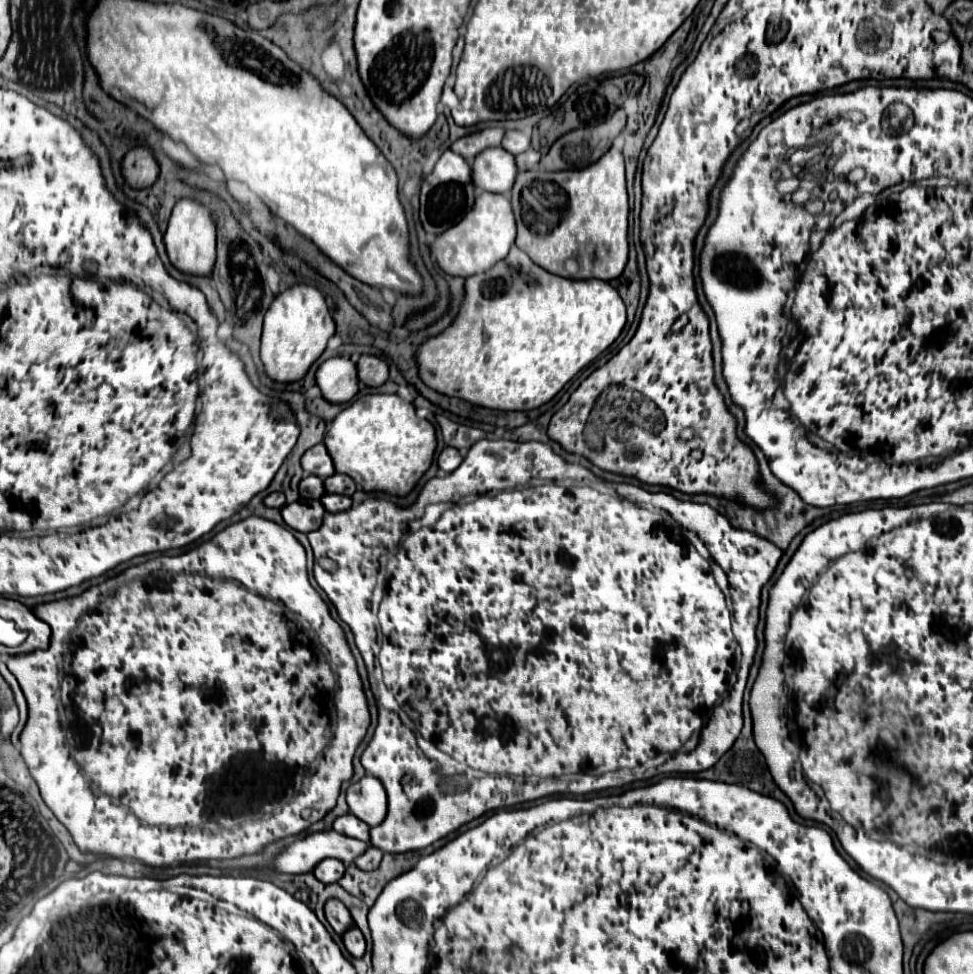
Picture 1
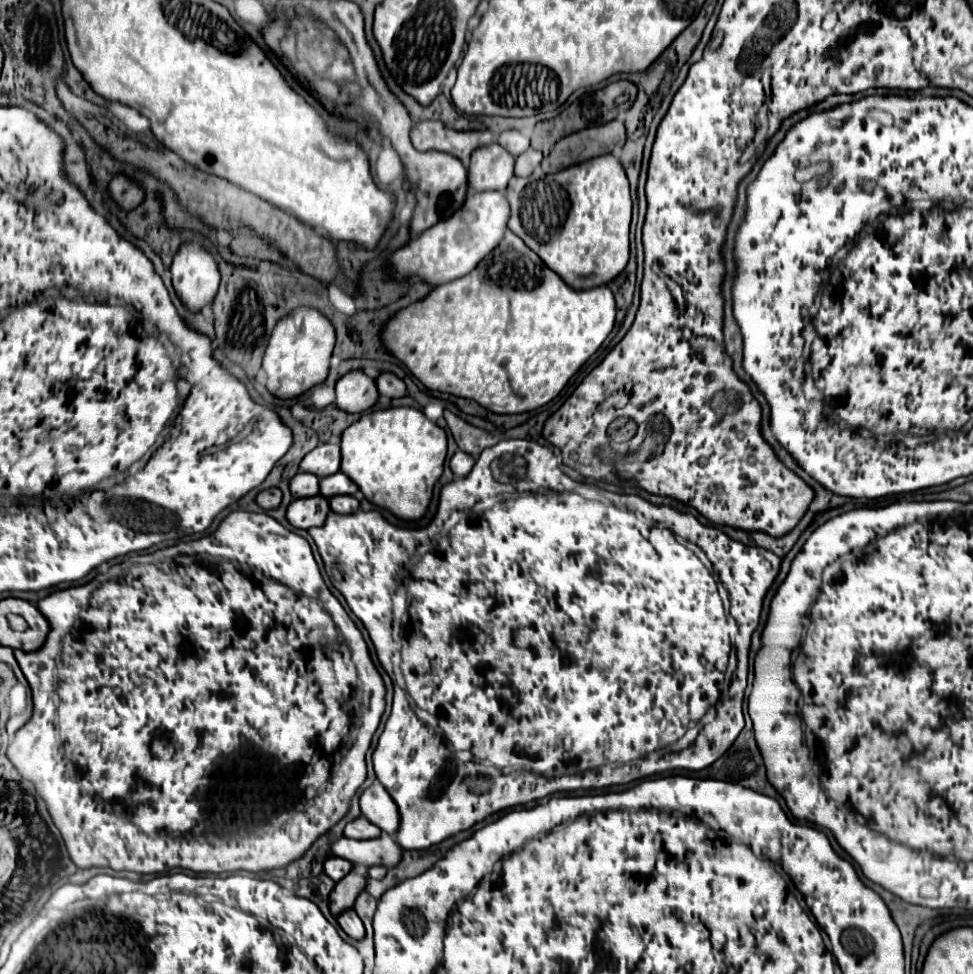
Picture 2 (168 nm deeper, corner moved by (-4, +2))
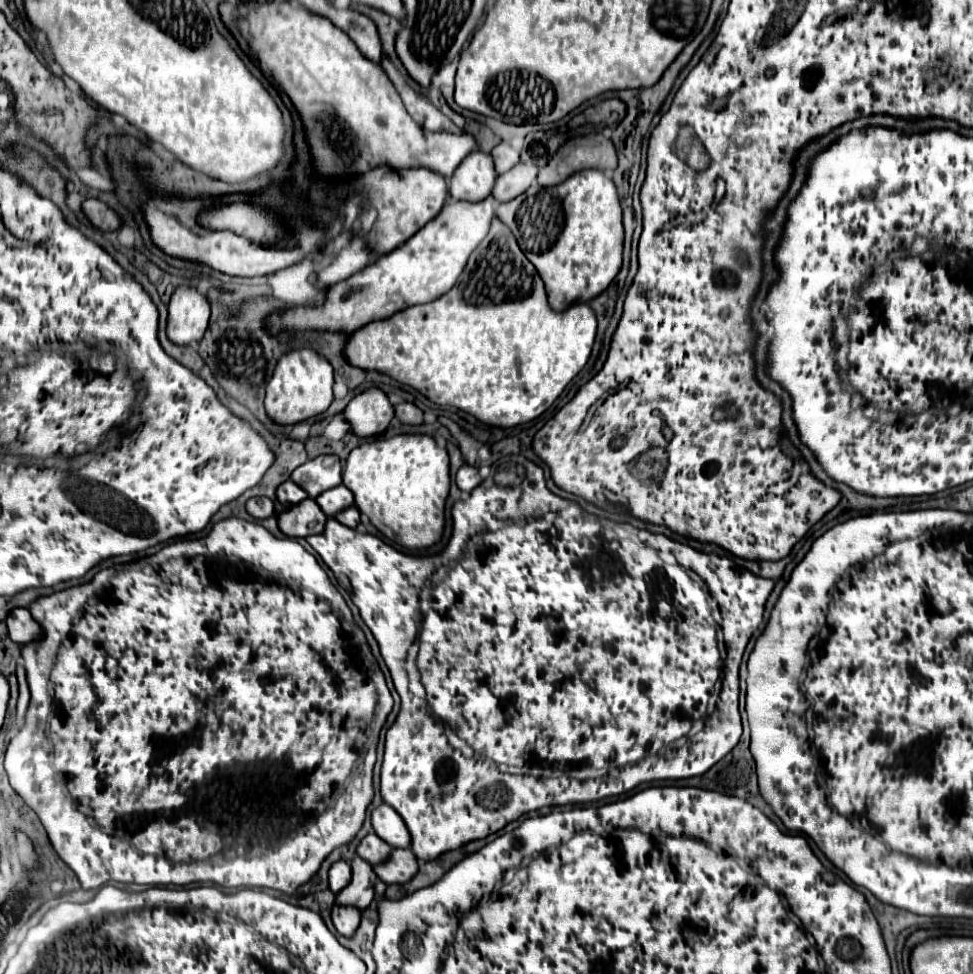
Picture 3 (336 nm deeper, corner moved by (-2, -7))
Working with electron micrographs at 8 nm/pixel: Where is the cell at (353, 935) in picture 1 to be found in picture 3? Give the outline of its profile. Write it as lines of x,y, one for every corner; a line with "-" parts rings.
336,904
332,908
332,922
342,936
352,936
356,932
356,928
360,926
360,916
362,912
356,906

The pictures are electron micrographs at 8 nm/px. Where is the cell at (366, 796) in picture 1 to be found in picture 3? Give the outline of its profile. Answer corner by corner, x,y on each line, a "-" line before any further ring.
380,804
372,812
374,832
392,848
410,848
410,832
402,816
388,804

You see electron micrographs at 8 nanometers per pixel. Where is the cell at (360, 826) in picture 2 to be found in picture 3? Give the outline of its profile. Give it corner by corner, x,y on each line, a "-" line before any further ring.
368,834
360,842
356,854
362,856
364,860
368,860
370,864
374,864
374,862
386,862
386,854
390,854
390,850
392,848
386,842
382,842
382,838
378,838
376,834

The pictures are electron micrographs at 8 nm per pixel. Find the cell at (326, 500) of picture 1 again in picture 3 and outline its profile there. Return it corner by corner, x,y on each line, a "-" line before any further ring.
350,506
350,508
342,510
340,514
336,514
336,520
338,520
338,522
342,522
344,526
356,528
356,526
358,526
358,522
360,522
360,512
358,512
354,506

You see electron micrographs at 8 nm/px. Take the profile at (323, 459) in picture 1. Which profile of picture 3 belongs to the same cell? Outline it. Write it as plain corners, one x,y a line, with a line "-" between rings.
318,456
304,462
292,472
294,484
306,490
308,498
316,500
318,494
342,484
342,464
338,456

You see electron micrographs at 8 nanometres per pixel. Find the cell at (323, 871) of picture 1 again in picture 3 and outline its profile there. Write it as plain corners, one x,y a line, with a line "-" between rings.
348,862
332,864
332,868
330,868
330,890
334,894
338,894
342,888
348,886
350,878
352,878
352,870
350,870

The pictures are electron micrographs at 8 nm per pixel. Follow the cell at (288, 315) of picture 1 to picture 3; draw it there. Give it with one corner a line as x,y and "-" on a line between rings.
310,348
292,350
280,358
272,380
266,386
266,414
272,418
272,422
280,426
298,424
308,418
314,418
326,412
326,408
330,408
334,400
332,386
334,386
332,366
320,354
316,354

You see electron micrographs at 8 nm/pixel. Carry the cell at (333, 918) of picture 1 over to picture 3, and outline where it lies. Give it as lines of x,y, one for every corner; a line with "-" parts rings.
358,856
352,858
350,866
352,866
352,880
342,892
336,894
336,904
350,904
364,910
374,900
374,884
378,876
374,874
372,864
366,862
364,858

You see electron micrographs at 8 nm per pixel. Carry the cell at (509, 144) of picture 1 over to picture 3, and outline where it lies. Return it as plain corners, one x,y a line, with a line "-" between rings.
500,142
492,152
490,156
494,158
494,168
498,168
498,174
504,174
506,170
510,170
512,166
518,164
520,160
520,152
510,148
506,142

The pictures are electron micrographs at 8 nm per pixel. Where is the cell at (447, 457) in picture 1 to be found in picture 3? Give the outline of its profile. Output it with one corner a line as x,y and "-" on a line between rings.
464,464
456,474
456,484
462,492
470,494
470,490
474,490
474,486
478,486
480,482
482,482
482,476
478,474
478,468
474,468
474,466

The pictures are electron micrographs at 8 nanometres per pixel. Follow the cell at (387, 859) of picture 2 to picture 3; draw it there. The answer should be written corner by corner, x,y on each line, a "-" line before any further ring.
396,848
384,864
374,866
374,872
386,884
406,884
418,872
418,862
410,848

